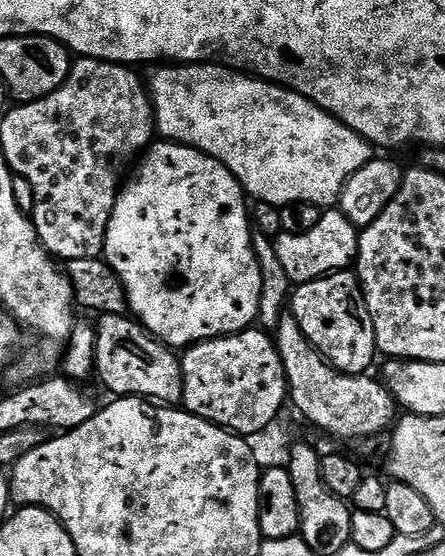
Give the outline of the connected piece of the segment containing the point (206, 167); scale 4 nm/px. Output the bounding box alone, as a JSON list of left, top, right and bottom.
[104,139,262,351]

